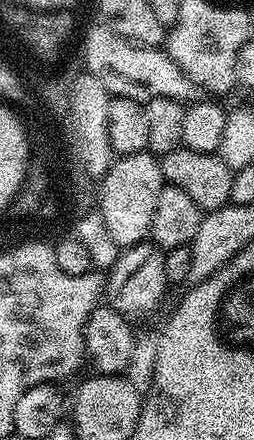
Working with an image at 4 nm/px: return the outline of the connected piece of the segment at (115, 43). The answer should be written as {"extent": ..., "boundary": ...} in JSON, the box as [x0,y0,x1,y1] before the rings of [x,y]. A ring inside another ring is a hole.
{"extent":[83,24,198,104],"boundary":[[[103,24],[90,27],[84,34],[83,69],[102,80],[109,95],[117,98],[129,98],[143,103],[155,98],[169,98],[188,104],[198,94],[197,86],[186,76],[186,72],[182,72],[182,68],[178,68],[167,49],[137,46],[135,42],[118,36],[118,32]]]}

